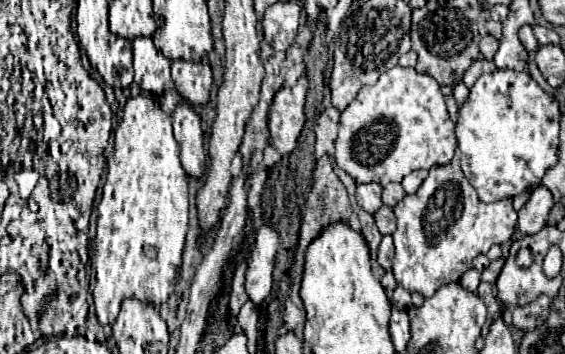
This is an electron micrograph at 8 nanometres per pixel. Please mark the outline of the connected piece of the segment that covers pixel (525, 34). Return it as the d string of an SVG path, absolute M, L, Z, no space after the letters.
M524 25L524 27L518 31L518 35L520 35L522 45L528 49L528 53L534 53L534 51L538 49L538 41L536 41L536 37L534 37L530 25Z

